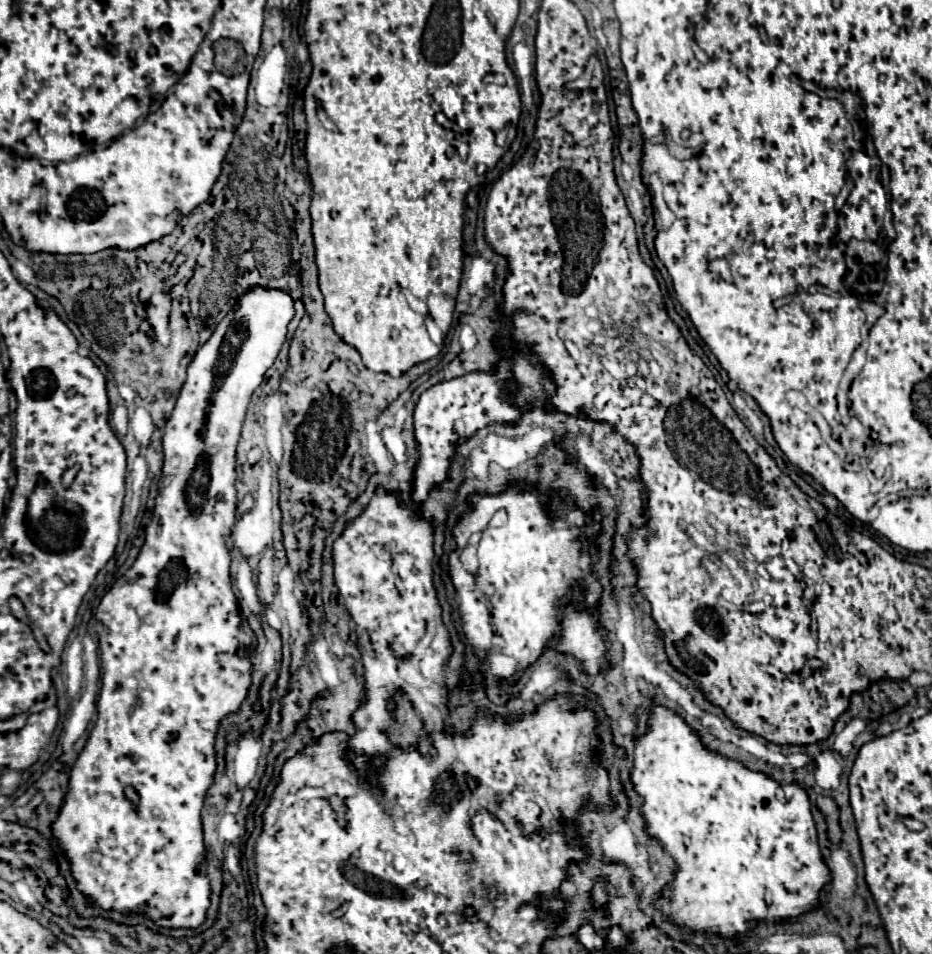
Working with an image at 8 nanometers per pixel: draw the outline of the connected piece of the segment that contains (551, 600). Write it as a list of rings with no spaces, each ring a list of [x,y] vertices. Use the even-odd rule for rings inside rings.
[[[522,490],[502,492],[496,496],[472,496],[472,510],[464,514],[462,522],[454,528],[454,536],[470,530],[482,530],[482,538],[478,542],[480,568],[476,578],[464,570],[456,552],[450,554],[450,576],[458,590],[466,638],[474,646],[476,654],[484,658],[494,646],[492,636],[502,636],[502,652],[518,660],[518,670],[512,676],[514,680],[518,680],[522,670],[542,654],[544,644],[556,634],[562,636],[558,650],[574,654],[588,674],[596,674],[596,670],[606,662],[604,632],[596,630],[596,618],[578,614],[572,606],[568,606],[560,618],[556,608],[556,602],[570,590],[572,582],[584,582],[588,588],[586,602],[598,604],[600,584],[590,572],[580,570],[576,564],[582,548],[578,536],[598,534],[598,510],[592,510],[592,516],[594,518],[590,518],[588,524],[588,516],[578,508],[572,508],[566,520],[546,518],[546,510],[540,504],[540,494],[534,490]],[[498,510],[506,510],[508,522],[502,528],[488,528]]]

